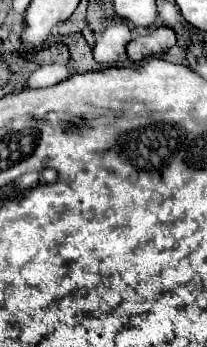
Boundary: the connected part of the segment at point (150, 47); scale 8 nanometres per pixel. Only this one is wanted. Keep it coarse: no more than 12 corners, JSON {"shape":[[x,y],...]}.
{"shape":[[150,28],[128,42],[128,58],[164,54],[176,44],[176,32]]}

